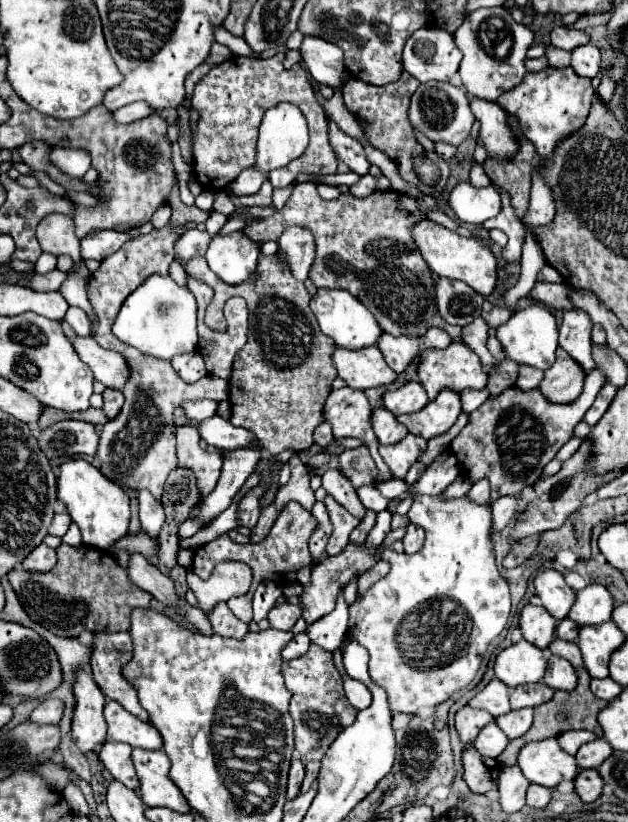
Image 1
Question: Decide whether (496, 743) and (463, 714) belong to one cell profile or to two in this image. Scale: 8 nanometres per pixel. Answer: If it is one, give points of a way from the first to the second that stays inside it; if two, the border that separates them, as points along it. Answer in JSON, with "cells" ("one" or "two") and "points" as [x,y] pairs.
{"cells":"two","points":[[473,744],[478,733],[483,728],[486,728],[490,723],[496,722]]}

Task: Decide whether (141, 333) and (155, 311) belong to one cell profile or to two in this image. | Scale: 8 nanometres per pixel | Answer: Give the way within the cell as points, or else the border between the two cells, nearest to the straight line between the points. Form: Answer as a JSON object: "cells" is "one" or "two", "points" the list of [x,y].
{"cells":"one","points":[[143,333]]}

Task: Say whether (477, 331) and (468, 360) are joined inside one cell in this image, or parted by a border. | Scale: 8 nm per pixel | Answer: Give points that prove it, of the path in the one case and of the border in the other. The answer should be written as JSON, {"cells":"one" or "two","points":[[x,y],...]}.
{"cells":"two","points":[[460,340],[460,343],[467,345],[468,349],[474,350],[478,354],[485,370],[489,372]]}

